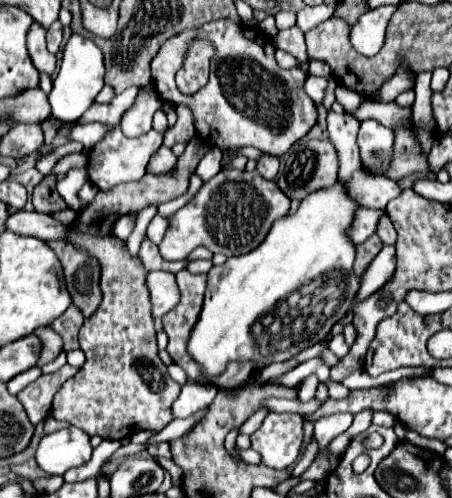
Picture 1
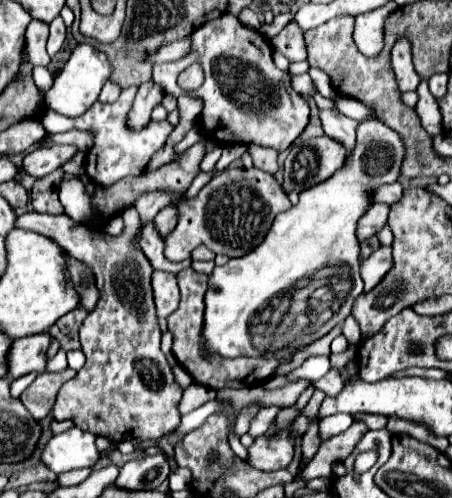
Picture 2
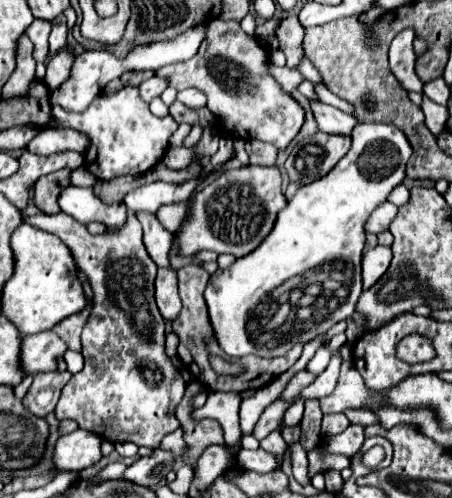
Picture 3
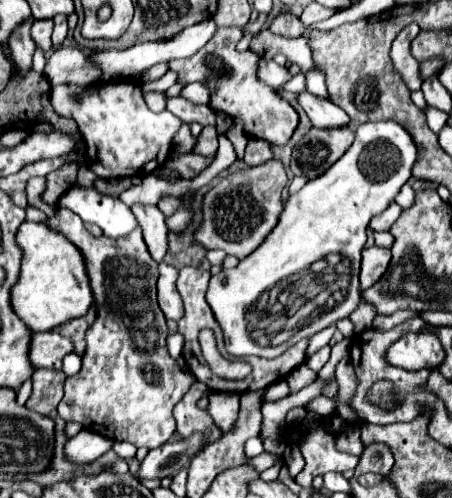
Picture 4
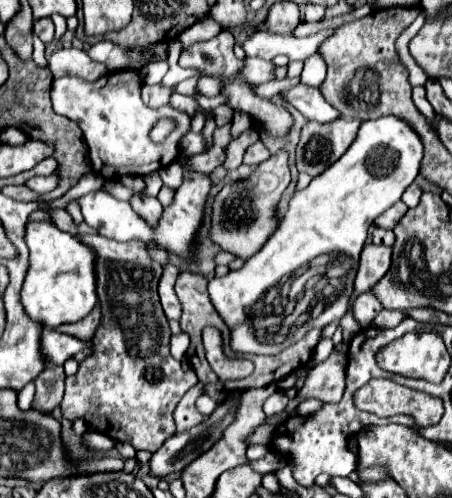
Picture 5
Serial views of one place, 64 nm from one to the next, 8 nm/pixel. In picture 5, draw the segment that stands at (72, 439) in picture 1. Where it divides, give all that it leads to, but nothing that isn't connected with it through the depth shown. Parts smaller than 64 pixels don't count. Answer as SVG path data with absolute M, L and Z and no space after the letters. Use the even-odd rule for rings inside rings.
M86 432L86 434L84 434L84 442L86 442L86 446L88 446L90 450L96 450L96 452L100 452L100 450L110 450L110 448L114 448L114 444L116 444L110 436L104 436L104 434L100 434L100 432Z

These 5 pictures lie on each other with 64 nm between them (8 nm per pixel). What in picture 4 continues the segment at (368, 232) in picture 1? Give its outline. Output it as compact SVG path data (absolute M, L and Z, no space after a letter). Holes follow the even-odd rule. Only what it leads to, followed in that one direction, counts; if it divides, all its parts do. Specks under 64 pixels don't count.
M396 202L390 204L380 216L374 216L374 218L372 218L370 228L372 228L372 230L390 230L392 224L396 222L396 218L400 216L400 212L402 212L402 208L400 208Z

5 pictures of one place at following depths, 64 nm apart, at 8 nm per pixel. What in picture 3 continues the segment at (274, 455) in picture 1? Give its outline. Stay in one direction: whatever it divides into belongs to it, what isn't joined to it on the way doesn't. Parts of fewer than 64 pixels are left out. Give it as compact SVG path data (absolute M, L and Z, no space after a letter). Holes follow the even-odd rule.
M258 448L258 450L242 450L238 454L238 464L244 470L254 470L260 474L272 472L276 468L276 458L272 454L268 454L266 450Z

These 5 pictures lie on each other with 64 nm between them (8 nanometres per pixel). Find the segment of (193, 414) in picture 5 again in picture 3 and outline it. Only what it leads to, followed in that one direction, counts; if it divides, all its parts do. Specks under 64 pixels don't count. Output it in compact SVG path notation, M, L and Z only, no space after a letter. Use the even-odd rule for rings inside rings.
M192 380L186 388L186 394L182 402L176 408L176 418L182 422L180 428L184 430L184 442L188 446L186 454L186 464L196 466L198 456L210 446L210 444L224 444L224 432L216 420L202 418L194 420L192 418L192 398L202 390L202 384Z

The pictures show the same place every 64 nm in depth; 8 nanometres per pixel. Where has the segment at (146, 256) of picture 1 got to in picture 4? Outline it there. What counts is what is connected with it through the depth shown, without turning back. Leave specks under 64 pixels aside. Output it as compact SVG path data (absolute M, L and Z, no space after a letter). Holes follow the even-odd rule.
M134 204L132 212L144 230L144 240L152 258L156 262L162 262L168 248L168 230L164 224L164 214L160 212L158 206L144 206L144 204Z

